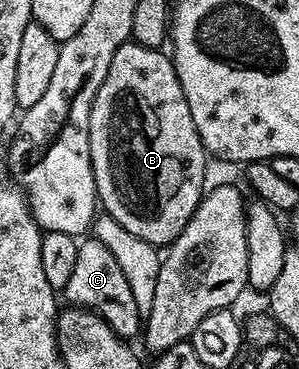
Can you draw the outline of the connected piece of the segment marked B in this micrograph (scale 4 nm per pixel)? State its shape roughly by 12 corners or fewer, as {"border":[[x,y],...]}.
{"border":[[124,42],[91,108],[104,213],[165,248],[207,189],[173,59]]}

